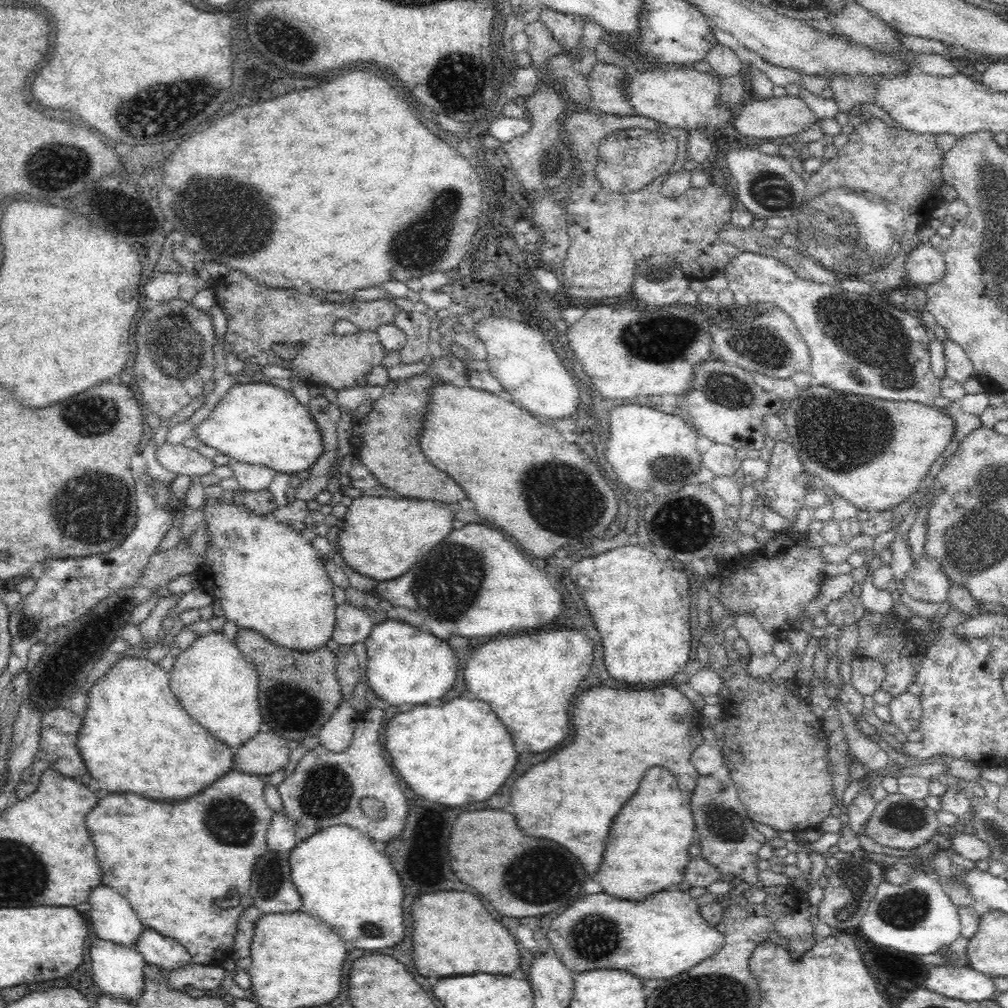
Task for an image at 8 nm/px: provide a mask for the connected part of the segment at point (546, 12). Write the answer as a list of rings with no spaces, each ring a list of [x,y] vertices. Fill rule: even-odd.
[[[543,8],[539,19],[548,27],[554,39],[560,42],[562,48],[575,48],[580,44],[585,23],[582,17]]]

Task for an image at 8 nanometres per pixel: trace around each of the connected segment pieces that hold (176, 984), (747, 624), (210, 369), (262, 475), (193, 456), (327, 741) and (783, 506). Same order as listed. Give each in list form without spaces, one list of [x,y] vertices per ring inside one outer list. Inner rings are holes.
[[[186,964],[182,968],[176,968],[167,972],[168,988],[186,993],[186,988],[194,990],[212,990],[222,985],[224,980],[224,968],[222,964]]]
[[[750,611],[738,613],[735,616],[735,626],[740,636],[747,642],[750,654],[764,656],[772,652],[772,645],[778,637],[766,632]]]
[[[180,298],[162,303],[152,303],[137,321],[136,332],[137,352],[134,380],[140,387],[144,402],[149,411],[156,414],[162,421],[172,418],[194,398],[204,395],[204,384],[213,380],[215,352],[213,349],[216,336],[208,312],[195,308]]]
[[[231,459],[229,465],[233,470],[234,478],[244,491],[258,492],[262,489],[268,489],[276,474],[275,470],[261,464],[248,464]]]
[[[162,444],[160,448],[154,450],[155,458],[169,471],[177,475],[183,474],[192,476],[202,476],[212,472],[215,464],[196,449],[188,449],[184,445]]]
[[[342,700],[332,718],[323,724],[318,732],[319,745],[330,752],[345,752],[354,736],[354,720],[357,713],[358,711],[347,700]]]
[[[776,441],[768,460],[768,476],[763,481],[764,496],[769,501],[768,506],[793,523],[797,519],[798,510],[805,506],[804,493],[809,486],[809,475],[804,472],[796,449],[787,441]]]

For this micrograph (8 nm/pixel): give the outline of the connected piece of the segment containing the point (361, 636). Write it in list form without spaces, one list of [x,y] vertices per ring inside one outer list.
[[[350,603],[337,606],[337,619],[334,622],[334,642],[340,645],[351,646],[356,642],[364,642],[372,630],[372,622],[364,610],[354,607]]]

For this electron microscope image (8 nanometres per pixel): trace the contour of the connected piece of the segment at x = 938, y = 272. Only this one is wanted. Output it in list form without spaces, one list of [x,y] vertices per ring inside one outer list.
[[[929,242],[918,245],[907,256],[905,262],[907,280],[915,283],[934,285],[945,276],[945,260],[937,247]]]

